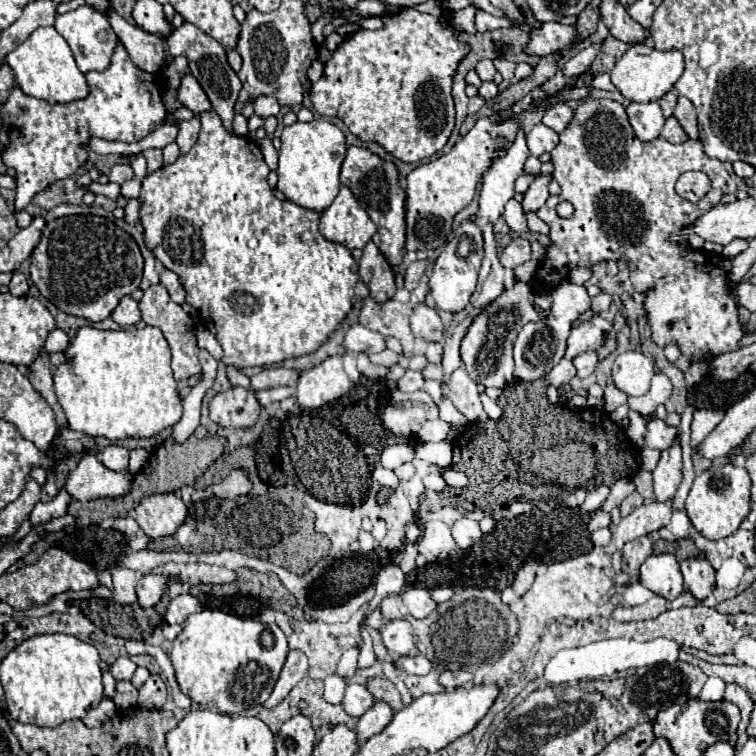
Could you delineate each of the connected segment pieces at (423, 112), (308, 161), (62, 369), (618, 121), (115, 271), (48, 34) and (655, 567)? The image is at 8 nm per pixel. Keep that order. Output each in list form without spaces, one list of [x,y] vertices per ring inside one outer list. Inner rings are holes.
[[[406,8],[406,10],[402,10],[402,12],[394,14],[394,16],[384,16],[384,28],[382,28],[382,30],[360,30],[360,32],[354,32],[354,34],[346,36],[344,42],[342,42],[342,44],[336,48],[336,52],[332,54],[332,58],[326,62],[322,78],[312,84],[312,96],[310,96],[310,98],[312,98],[314,110],[316,110],[318,114],[322,114],[322,116],[340,118],[340,120],[350,128],[350,132],[356,134],[360,140],[364,140],[364,142],[374,140],[374,142],[382,144],[392,156],[396,156],[396,158],[400,158],[400,160],[404,160],[404,162],[416,164],[416,162],[420,162],[420,160],[430,158],[432,154],[436,154],[436,152],[448,142],[448,138],[450,138],[450,134],[452,134],[452,130],[454,130],[454,102],[452,102],[452,94],[450,94],[450,90],[452,90],[452,78],[454,78],[454,74],[456,74],[458,62],[468,54],[468,46],[456,40],[456,28],[450,26],[450,28],[446,30],[446,28],[440,24],[442,20],[450,20],[448,14],[450,14],[450,12],[446,10],[442,16],[430,16],[430,14],[418,12],[416,8]]]
[[[328,120],[296,122],[282,130],[282,148],[278,152],[278,190],[284,196],[308,210],[324,212],[340,190],[340,166],[346,156],[346,138],[338,126]]]
[[[82,326],[66,350],[66,362],[54,370],[54,390],[60,406],[66,412],[68,426],[76,432],[96,438],[150,438],[164,428],[174,426],[182,418],[182,398],[170,368],[170,346],[162,332],[154,326],[122,330],[98,330],[92,326]]]
[[[586,98],[576,108],[568,128],[560,134],[560,142],[552,150],[552,164],[554,164],[552,176],[562,186],[562,192],[558,196],[550,196],[546,204],[536,210],[538,218],[544,220],[550,228],[548,232],[550,244],[546,246],[544,260],[538,264],[534,274],[536,280],[536,286],[532,290],[534,294],[538,290],[548,290],[558,286],[560,280],[566,278],[572,268],[578,266],[592,268],[602,260],[624,260],[630,268],[630,278],[636,292],[646,294],[644,310],[648,314],[652,342],[658,348],[676,342],[680,346],[680,352],[690,362],[708,360],[710,356],[720,356],[724,352],[732,352],[740,348],[738,342],[744,336],[744,328],[738,316],[738,306],[730,296],[730,286],[726,280],[726,272],[720,266],[720,256],[718,254],[706,256],[706,252],[704,256],[690,256],[690,250],[670,242],[672,234],[676,234],[680,228],[694,222],[698,216],[702,216],[712,206],[716,206],[722,194],[736,192],[736,182],[732,180],[732,176],[726,172],[720,160],[708,158],[704,154],[700,140],[670,144],[664,138],[656,138],[652,142],[642,142],[636,138],[622,104],[608,98],[602,100]],[[686,170],[706,170],[710,178],[710,190],[698,202],[688,202],[680,198],[674,190],[676,180]],[[564,200],[574,206],[574,214],[570,218],[560,218],[556,214],[556,206]]]
[[[92,214],[66,216],[66,218],[52,220],[44,226],[42,240],[32,252],[30,278],[40,290],[40,294],[48,298],[52,304],[56,304],[62,312],[90,320],[90,322],[100,322],[112,314],[112,310],[118,306],[122,296],[134,292],[140,286],[142,266],[144,262],[142,262],[138,244],[130,234],[126,234],[114,222],[100,216],[92,216]]]
[[[54,28],[34,30],[24,44],[6,56],[6,62],[14,70],[18,86],[28,96],[46,100],[48,104],[68,104],[72,100],[82,100],[88,96],[86,78],[78,70],[72,50]]]
[[[672,554],[650,556],[640,566],[640,584],[666,600],[674,600],[684,592],[678,560]]]

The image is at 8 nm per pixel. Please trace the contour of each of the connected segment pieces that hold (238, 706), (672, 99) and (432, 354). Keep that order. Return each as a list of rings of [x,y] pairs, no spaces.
[[[202,610],[188,616],[186,626],[174,640],[170,652],[180,692],[190,696],[192,702],[222,714],[240,714],[250,706],[264,704],[280,676],[286,656],[288,656],[288,640],[280,628],[262,624],[255,617],[241,617],[220,610]]]
[[[670,90],[668,94],[664,94],[664,96],[658,100],[658,104],[662,106],[664,118],[670,118],[670,116],[672,116],[672,112],[674,112],[674,106],[676,106],[676,100],[678,100],[678,94],[676,94],[676,90]]]
[[[440,342],[428,344],[426,358],[428,358],[428,362],[432,362],[432,364],[440,364],[440,362],[442,362],[442,344],[440,344]]]

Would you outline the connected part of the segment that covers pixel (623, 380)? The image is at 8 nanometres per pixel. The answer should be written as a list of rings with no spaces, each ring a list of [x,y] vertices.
[[[624,352],[614,360],[612,380],[618,390],[628,396],[642,396],[650,388],[654,376],[654,364],[642,352]]]

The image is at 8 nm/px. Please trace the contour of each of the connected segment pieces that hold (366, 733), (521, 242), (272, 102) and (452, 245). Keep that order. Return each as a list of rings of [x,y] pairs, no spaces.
[[[374,702],[374,706],[358,720],[358,726],[356,726],[356,744],[364,744],[370,736],[374,734],[380,734],[386,724],[392,720],[392,710],[386,702]]]
[[[516,236],[508,248],[502,250],[500,262],[506,268],[516,268],[532,258],[532,242],[526,236]]]
[[[258,96],[254,100],[254,112],[260,118],[268,118],[268,116],[278,116],[280,112],[280,104],[274,96]]]
[[[466,220],[458,230],[454,230],[452,240],[446,244],[444,252],[438,256],[432,276],[430,276],[430,294],[434,296],[436,308],[444,310],[444,312],[460,312],[466,308],[476,282],[478,282],[478,270],[482,264],[482,256],[484,256],[484,240],[482,240],[482,232],[476,226],[476,222]]]

